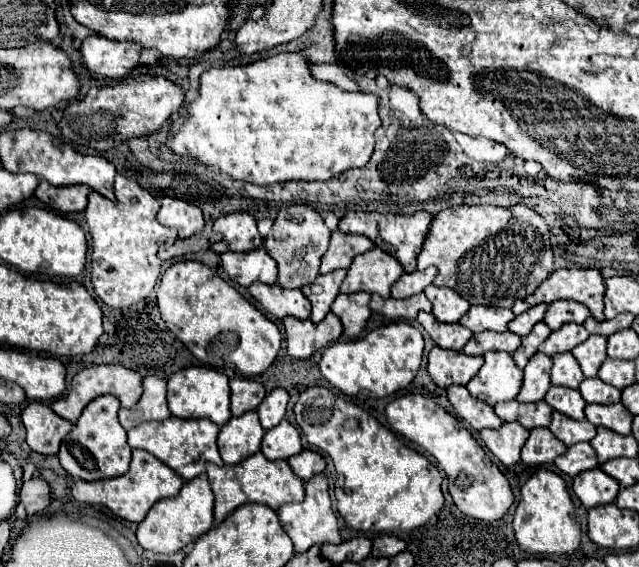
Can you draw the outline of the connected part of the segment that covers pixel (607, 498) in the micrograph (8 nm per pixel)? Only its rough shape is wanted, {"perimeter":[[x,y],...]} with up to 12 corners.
{"perimeter":[[600,468],[574,478],[586,508],[614,502],[620,484]]}

